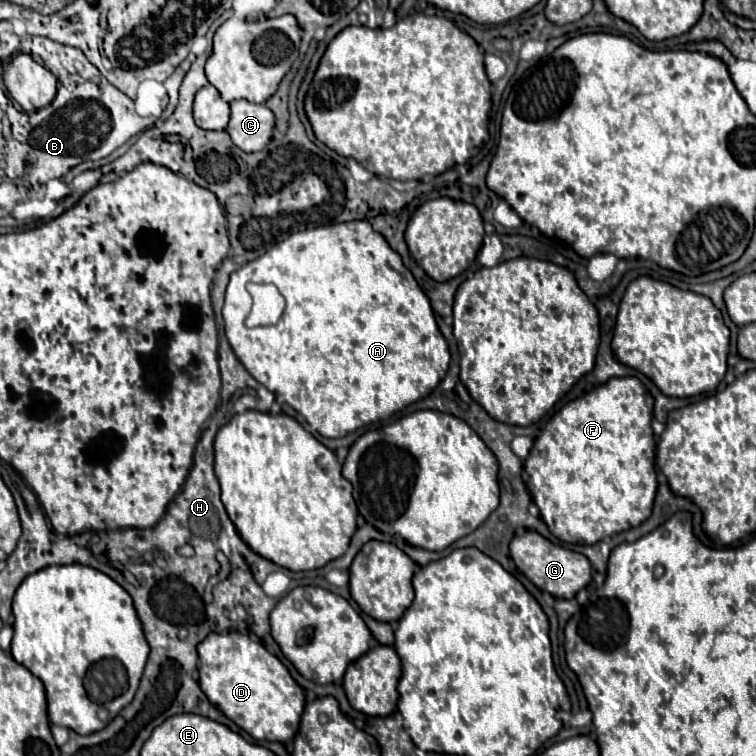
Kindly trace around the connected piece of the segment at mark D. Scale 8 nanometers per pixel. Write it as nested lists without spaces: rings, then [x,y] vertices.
[[[210,633],[204,639],[204,659],[200,659],[200,689],[208,697],[208,701],[222,711],[230,721],[234,721],[240,729],[244,729],[256,741],[290,741],[296,735],[300,715],[304,709],[304,691],[292,679],[288,669],[270,655],[262,643],[250,639],[240,633]]]

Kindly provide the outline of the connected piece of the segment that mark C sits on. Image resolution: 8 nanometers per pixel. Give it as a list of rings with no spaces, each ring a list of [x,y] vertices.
[[[240,99],[230,103],[230,121],[226,133],[238,149],[254,153],[264,149],[270,141],[274,121],[274,113],[266,105],[256,105]]]

